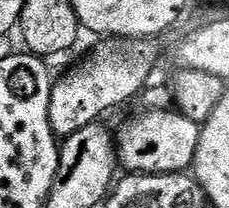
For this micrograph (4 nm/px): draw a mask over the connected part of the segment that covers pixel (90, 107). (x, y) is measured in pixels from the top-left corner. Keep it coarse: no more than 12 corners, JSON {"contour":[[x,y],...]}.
{"contour":[[115,41],[56,82],[66,137],[152,82],[150,42]]}

